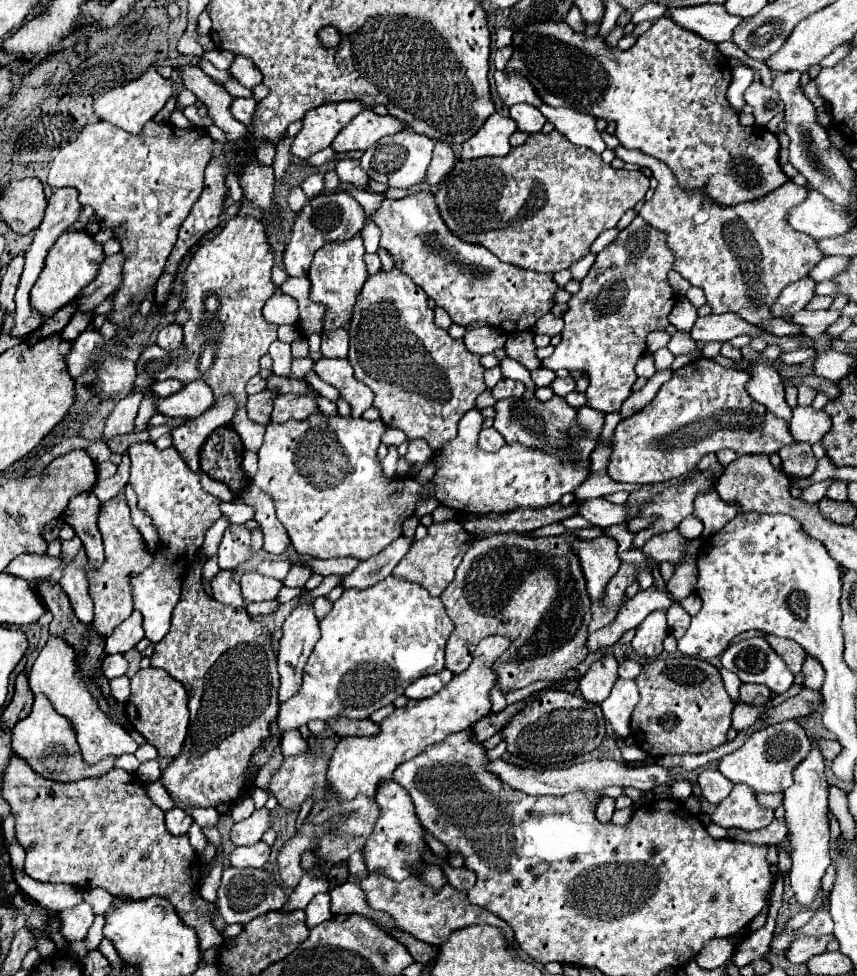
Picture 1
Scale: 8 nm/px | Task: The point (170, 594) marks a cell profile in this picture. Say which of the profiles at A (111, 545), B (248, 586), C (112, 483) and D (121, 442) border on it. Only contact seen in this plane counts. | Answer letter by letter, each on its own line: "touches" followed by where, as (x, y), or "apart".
A: touches (131, 578)
B: apart
C: touches (130, 466)
D: touches (137, 442)

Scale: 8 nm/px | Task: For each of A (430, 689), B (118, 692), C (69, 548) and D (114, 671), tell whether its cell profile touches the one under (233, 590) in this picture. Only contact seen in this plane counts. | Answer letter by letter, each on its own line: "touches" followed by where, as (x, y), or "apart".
A: apart
B: apart
C: apart
D: apart

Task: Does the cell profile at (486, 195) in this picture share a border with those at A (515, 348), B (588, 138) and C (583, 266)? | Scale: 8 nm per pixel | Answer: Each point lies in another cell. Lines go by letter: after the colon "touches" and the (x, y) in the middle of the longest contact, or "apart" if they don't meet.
A: apart
B: touches (576, 143)
C: touches (579, 260)

